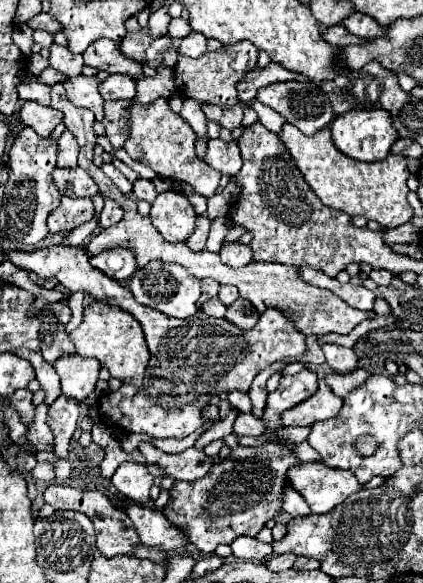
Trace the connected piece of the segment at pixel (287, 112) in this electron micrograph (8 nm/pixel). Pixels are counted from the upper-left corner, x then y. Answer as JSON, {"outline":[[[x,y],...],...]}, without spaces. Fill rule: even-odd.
{"outline":[[[301,81],[271,83],[259,89],[257,101],[283,115],[305,135],[313,135],[333,119],[329,99],[319,91],[319,87]]]}

